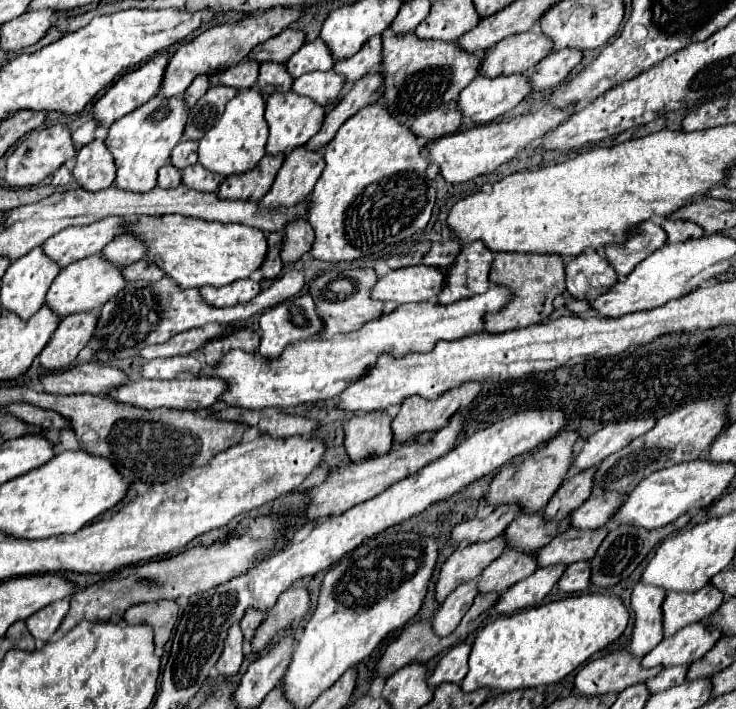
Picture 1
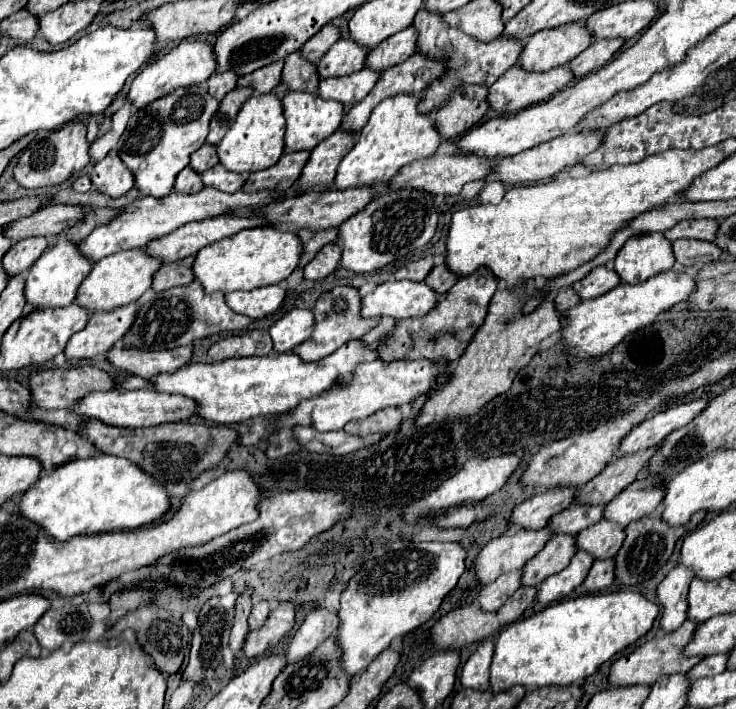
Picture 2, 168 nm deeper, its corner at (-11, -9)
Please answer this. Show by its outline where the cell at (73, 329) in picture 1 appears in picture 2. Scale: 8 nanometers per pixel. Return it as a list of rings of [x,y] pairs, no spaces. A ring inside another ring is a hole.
[[[138,303],[124,305],[116,311],[106,311],[100,315],[90,315],[88,325],[74,333],[66,345],[66,359],[96,359],[106,355],[112,345],[122,339],[122,335],[132,325],[132,319],[136,317]]]

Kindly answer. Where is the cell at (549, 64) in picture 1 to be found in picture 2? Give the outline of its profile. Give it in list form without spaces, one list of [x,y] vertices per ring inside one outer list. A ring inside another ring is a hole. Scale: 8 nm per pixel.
[[[598,39],[588,49],[584,49],[576,59],[572,59],[568,63],[568,69],[572,71],[574,79],[580,79],[580,77],[584,77],[588,73],[594,73],[600,67],[604,67],[620,51],[622,45],[624,43],[620,43],[620,39],[618,41]]]

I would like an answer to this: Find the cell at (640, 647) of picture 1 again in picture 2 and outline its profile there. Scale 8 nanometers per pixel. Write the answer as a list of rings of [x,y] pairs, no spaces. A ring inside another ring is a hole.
[[[676,565],[666,577],[664,581],[658,585],[656,589],[656,601],[662,607],[662,617],[660,617],[660,627],[664,633],[676,631],[686,619],[686,593],[688,593],[688,585],[692,581],[692,571],[688,571],[686,567]]]

